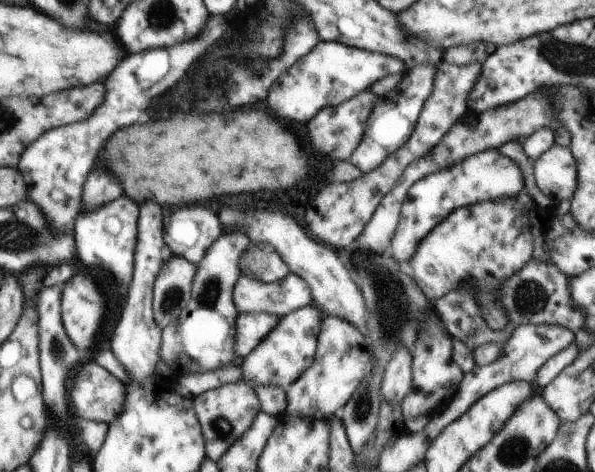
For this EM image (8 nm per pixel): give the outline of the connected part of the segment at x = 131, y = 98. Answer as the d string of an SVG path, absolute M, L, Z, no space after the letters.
M210 16L208 28L192 40L176 44L172 48L156 48L140 54L128 56L106 80L106 100L94 110L94 114L78 124L62 126L56 130L46 132L46 136L38 138L26 152L22 154L17 169L26 178L28 198L43 212L49 227L62 235L73 235L76 216L80 214L80 200L82 200L82 184L90 174L96 154L102 144L118 130L126 128L134 122L144 122L150 116L146 108L150 100L158 94L164 94L172 88L198 60L208 52L210 46L218 42L218 38L226 30L224 16Z

